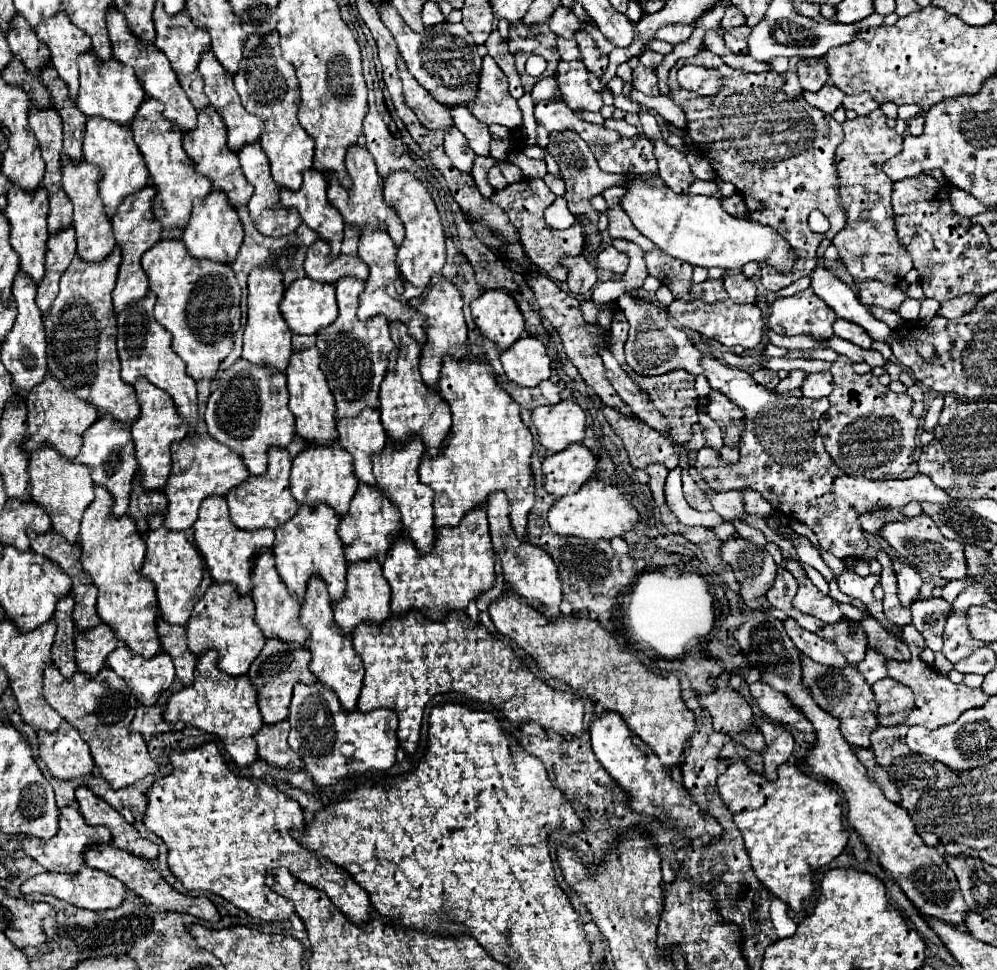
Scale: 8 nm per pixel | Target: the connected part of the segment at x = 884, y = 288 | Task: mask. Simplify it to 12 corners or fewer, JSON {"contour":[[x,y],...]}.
{"contour":[[879,281],[859,283],[859,301],[897,311],[907,295]]}

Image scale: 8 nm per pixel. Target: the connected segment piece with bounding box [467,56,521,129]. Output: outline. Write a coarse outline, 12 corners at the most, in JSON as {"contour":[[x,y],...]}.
{"contour":[[483,57],[477,101],[467,109],[481,123],[521,129],[521,109],[503,71]]}

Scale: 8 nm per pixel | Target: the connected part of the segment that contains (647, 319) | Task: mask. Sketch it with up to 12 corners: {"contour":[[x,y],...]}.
{"contour":[[617,299],[631,325],[625,359],[649,377],[703,373],[701,353],[657,299]]}

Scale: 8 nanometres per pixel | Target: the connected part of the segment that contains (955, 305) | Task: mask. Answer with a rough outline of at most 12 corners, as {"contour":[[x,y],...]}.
{"contour":[[973,295],[943,301],[937,315],[961,319],[981,301]]}

